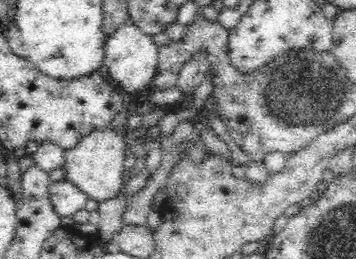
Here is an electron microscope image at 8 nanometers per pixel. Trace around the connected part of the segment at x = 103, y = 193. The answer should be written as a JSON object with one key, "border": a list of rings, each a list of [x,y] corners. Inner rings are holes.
{"border":[[[107,125],[104,128],[93,130],[87,137],[81,139],[79,145],[65,150],[64,167],[67,169],[66,179],[73,180],[79,188],[89,194],[89,197],[98,202],[113,199],[126,184],[127,161],[127,130]]]}

